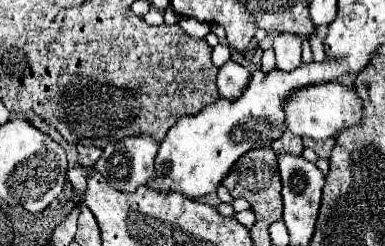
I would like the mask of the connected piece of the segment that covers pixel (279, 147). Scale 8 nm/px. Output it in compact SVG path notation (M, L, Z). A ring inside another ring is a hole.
M286 131L280 139L272 141L270 147L276 151L276 153L288 153L288 155L300 155L304 145L302 145L302 139L292 135L290 131Z

